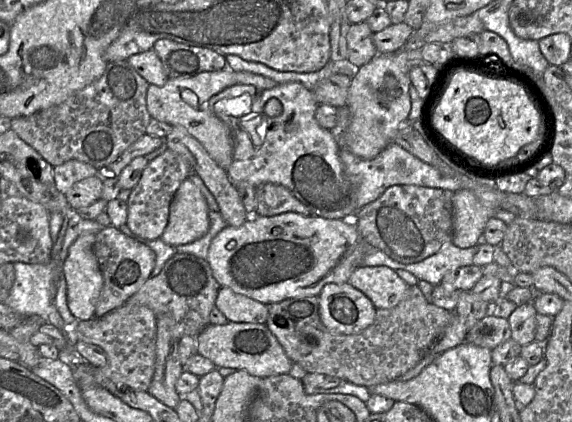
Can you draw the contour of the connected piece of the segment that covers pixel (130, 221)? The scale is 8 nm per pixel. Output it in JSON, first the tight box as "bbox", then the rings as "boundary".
{"bbox":[127,149,193,239],"boundary":[[[169,149],[149,161],[127,201],[127,225],[136,239],[159,239],[168,224],[170,205],[180,185],[193,173],[189,161]]]}

